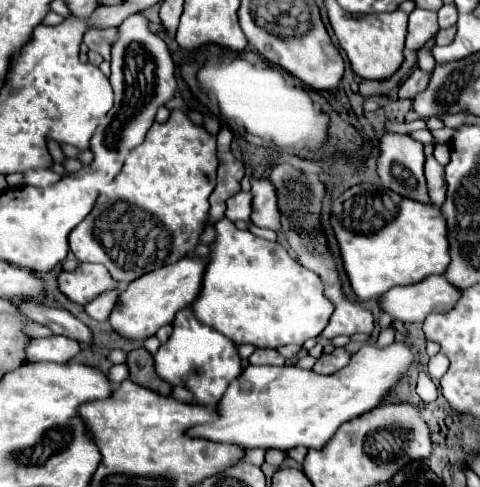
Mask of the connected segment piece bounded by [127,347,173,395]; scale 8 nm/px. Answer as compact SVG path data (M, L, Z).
M141 347L129 353L127 357L127 367L129 367L129 379L133 383L139 383L143 387L149 387L161 395L171 395L171 385L163 379L157 377L155 373L155 365L153 365L153 355Z

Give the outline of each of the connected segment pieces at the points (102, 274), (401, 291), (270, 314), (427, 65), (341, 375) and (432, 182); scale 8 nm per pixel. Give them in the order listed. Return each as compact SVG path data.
M79 263L75 271L67 273L61 271L57 275L59 291L73 303L87 305L93 301L99 293L105 293L107 289L115 289L119 283L111 281L111 275L103 265L95 263Z
M431 275L431 277L427 277L427 279L423 279L421 283L415 283L415 285L389 289L383 295L381 307L393 319L399 319L403 323L421 323L421 321L425 321L425 317L429 313L449 313L455 307L455 303L459 301L459 297L461 297L461 289L451 285L445 275Z
M227 217L219 219L215 223L215 229L217 239L211 243L211 257L203 275L203 289L197 301L191 305L199 321L211 325L213 329L229 337L235 345L249 343L253 347L261 347L261 343L265 343L265 347L269 349L277 349L289 343L303 345L309 337L317 337L327 327L333 313L333 303L325 297L323 283L313 271L291 259L279 243L259 239L249 231L239 231Z
M423 47L423 49L419 51L419 61L417 61L417 67L419 67L421 71L425 71L425 73L431 77L433 67L435 67L435 61L433 61L433 57L431 57L429 47Z
M395 341L383 349L375 343L365 343L351 357L349 365L333 375L319 375L295 365L247 365L219 401L219 419L189 429L189 435L219 443L235 443L245 449L265 447L289 451L299 445L321 449L343 423L377 407L413 363L415 353L411 343Z
M429 155L425 161L425 179L427 179L427 191L429 191L431 201L435 205L443 205L445 193L447 193L447 183L445 183L443 167L435 161L433 155Z

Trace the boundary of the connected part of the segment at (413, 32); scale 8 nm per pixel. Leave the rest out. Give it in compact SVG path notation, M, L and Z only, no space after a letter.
M415 9L409 15L409 33L407 33L407 49L417 51L421 49L429 39L435 37L435 33L439 31L439 23L437 23L437 13L435 11L427 11L427 9Z

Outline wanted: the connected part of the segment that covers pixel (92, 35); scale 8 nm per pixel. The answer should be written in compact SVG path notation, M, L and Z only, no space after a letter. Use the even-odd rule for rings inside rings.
M89 29L85 33L85 39L83 39L83 43L91 51L99 53L105 61L111 59L111 45L113 45L113 41L115 41L115 29Z

